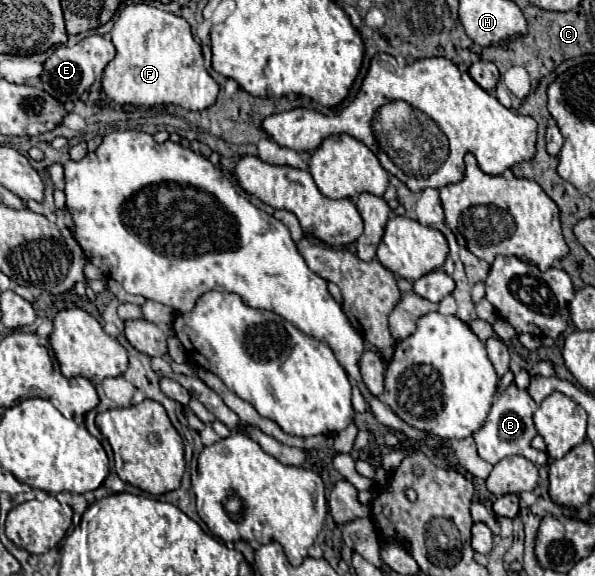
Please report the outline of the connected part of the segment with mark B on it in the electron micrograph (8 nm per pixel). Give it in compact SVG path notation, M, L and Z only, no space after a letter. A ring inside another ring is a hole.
M510 385L494 403L492 409L486 417L486 423L474 433L478 455L488 461L488 463L498 463L504 457L510 455L522 455L534 465L548 465L548 453L546 451L536 451L532 449L530 441L536 435L534 423L532 423L532 413L538 409L538 405L532 401L532 397L526 391L518 391L514 385Z

